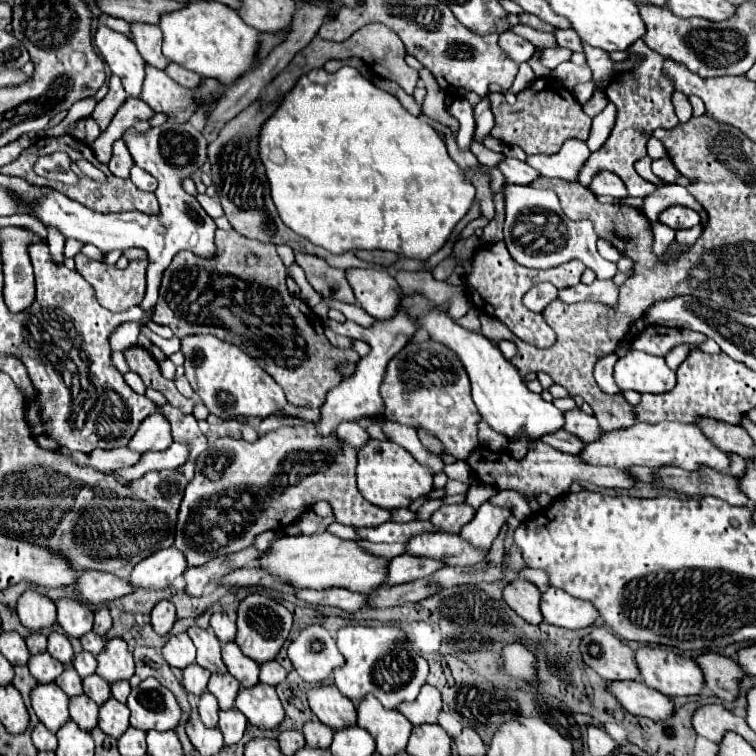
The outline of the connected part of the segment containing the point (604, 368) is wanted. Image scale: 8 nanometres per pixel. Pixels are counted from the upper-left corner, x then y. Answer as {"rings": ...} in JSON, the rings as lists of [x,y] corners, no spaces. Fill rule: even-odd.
{"rings":[[[613,352],[613,354],[607,354],[607,356],[599,358],[597,364],[595,364],[595,372],[593,372],[595,380],[597,380],[599,388],[603,392],[607,392],[607,394],[617,394],[619,392],[619,388],[617,388],[617,384],[613,380],[613,366],[615,366],[615,362],[617,362],[617,354]]]}

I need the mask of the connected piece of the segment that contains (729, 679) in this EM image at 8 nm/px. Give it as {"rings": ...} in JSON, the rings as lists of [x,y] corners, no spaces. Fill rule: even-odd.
{"rings":[[[703,652],[695,658],[697,666],[703,672],[705,686],[719,696],[721,700],[735,700],[739,680],[743,678],[743,672],[739,664],[733,658],[721,656],[717,652]]]}

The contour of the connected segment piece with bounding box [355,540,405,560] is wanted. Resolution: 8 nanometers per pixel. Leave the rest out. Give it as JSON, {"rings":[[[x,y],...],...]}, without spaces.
{"rings":[[[355,540],[359,544],[359,548],[363,550],[369,550],[371,554],[375,556],[383,556],[387,560],[391,560],[391,556],[397,556],[397,554],[403,554],[403,544],[373,544],[369,540]]]}

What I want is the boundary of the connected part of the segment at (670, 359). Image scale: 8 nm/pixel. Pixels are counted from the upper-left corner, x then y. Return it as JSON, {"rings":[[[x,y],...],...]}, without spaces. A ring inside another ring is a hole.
{"rings":[[[679,344],[665,354],[665,362],[675,370],[677,364],[681,364],[689,356],[689,352],[693,352],[693,350],[699,350],[699,346],[697,344]]]}

